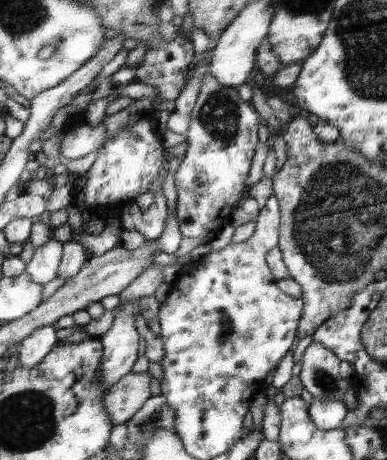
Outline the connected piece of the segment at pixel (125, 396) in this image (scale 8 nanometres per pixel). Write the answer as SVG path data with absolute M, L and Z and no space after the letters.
M131 370L107 389L104 397L106 412L114 425L126 424L151 395L152 375Z

